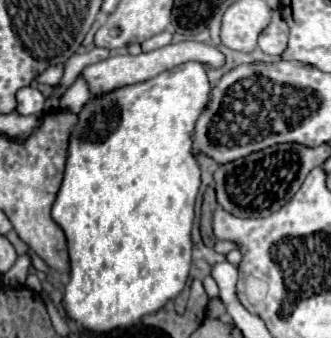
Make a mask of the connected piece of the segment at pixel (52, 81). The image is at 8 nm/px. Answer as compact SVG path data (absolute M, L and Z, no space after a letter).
M48 67L46 71L42 71L34 81L38 83L48 83L48 85L56 85L62 79L62 69L60 67Z

